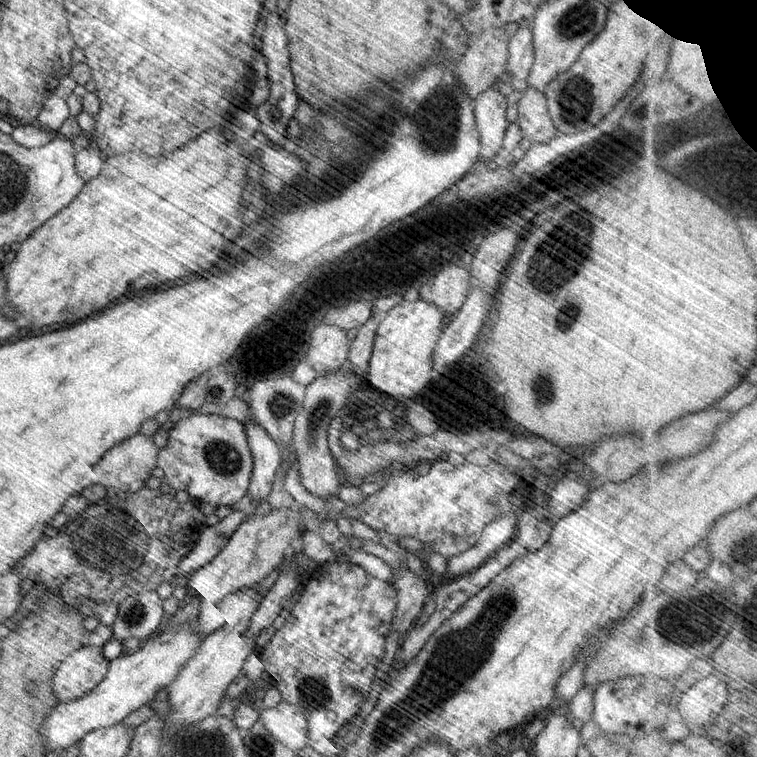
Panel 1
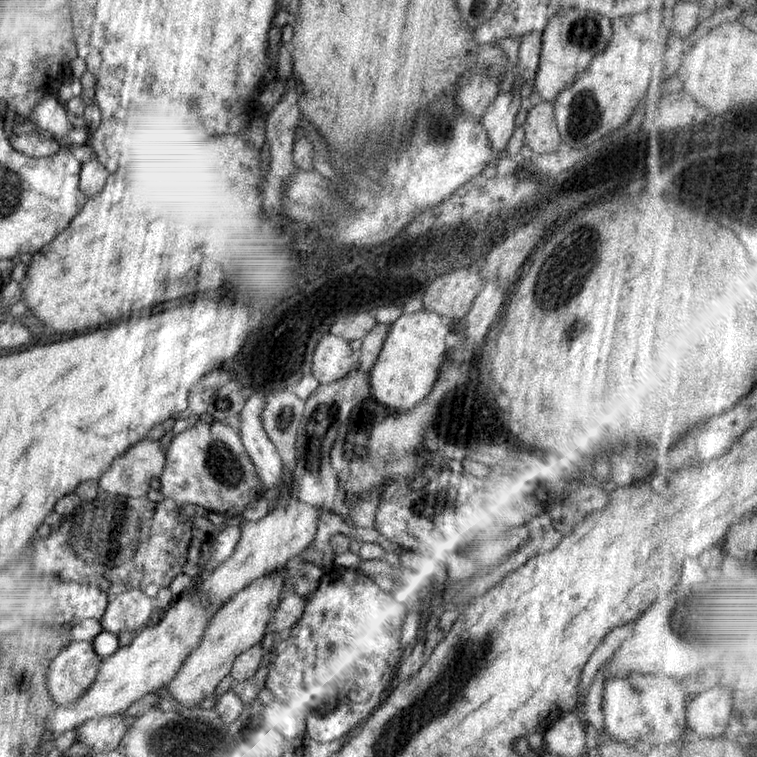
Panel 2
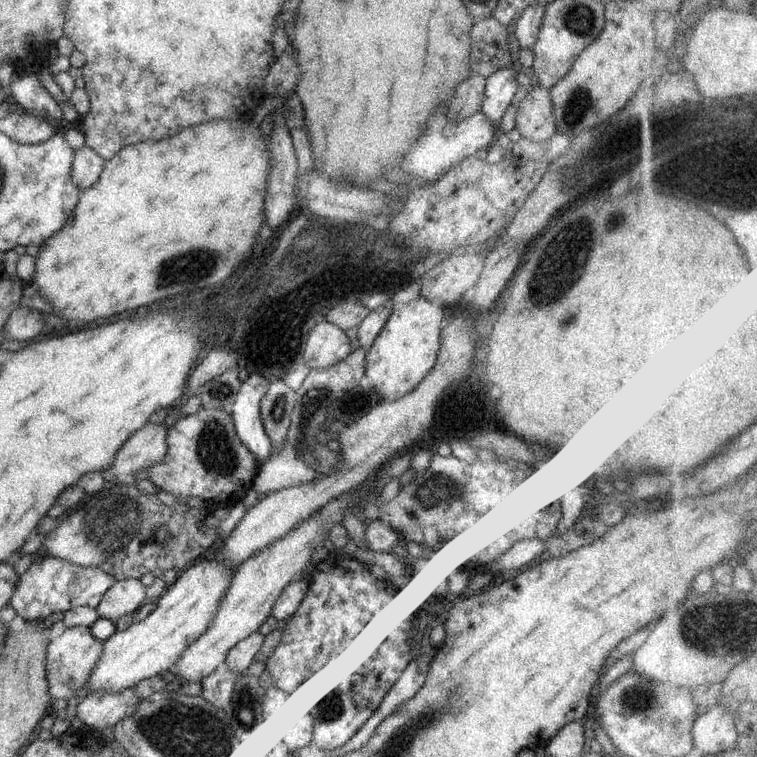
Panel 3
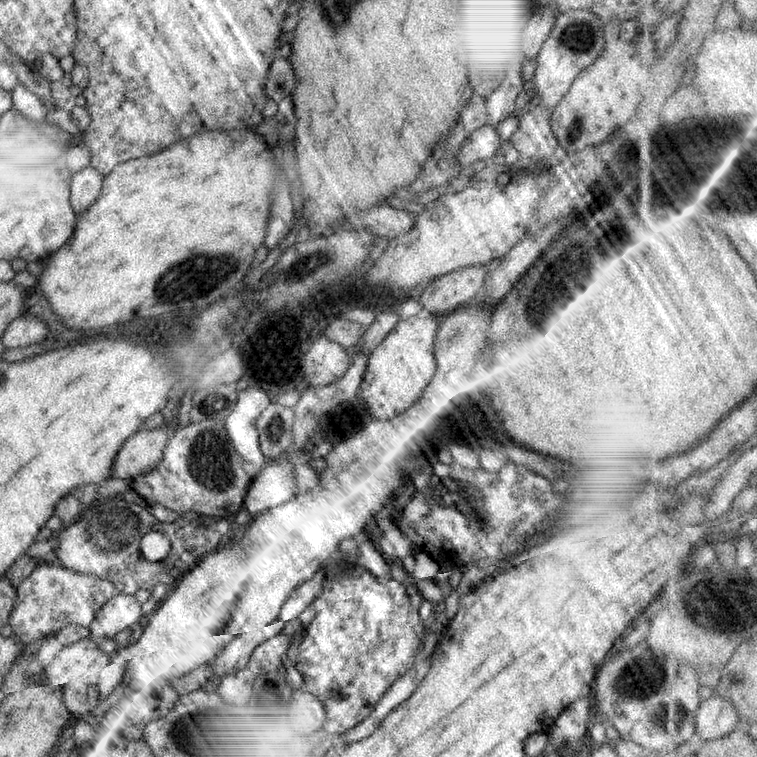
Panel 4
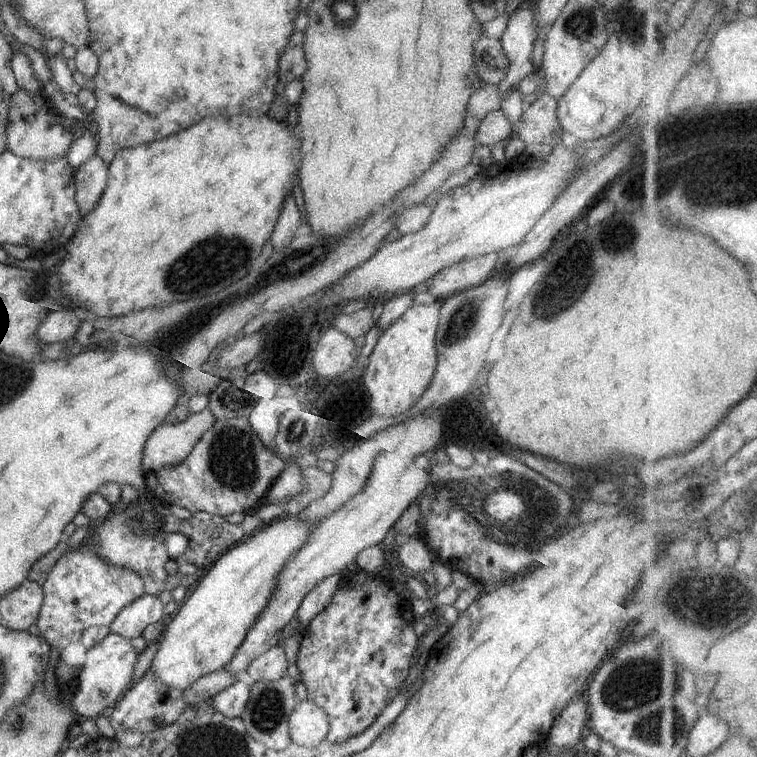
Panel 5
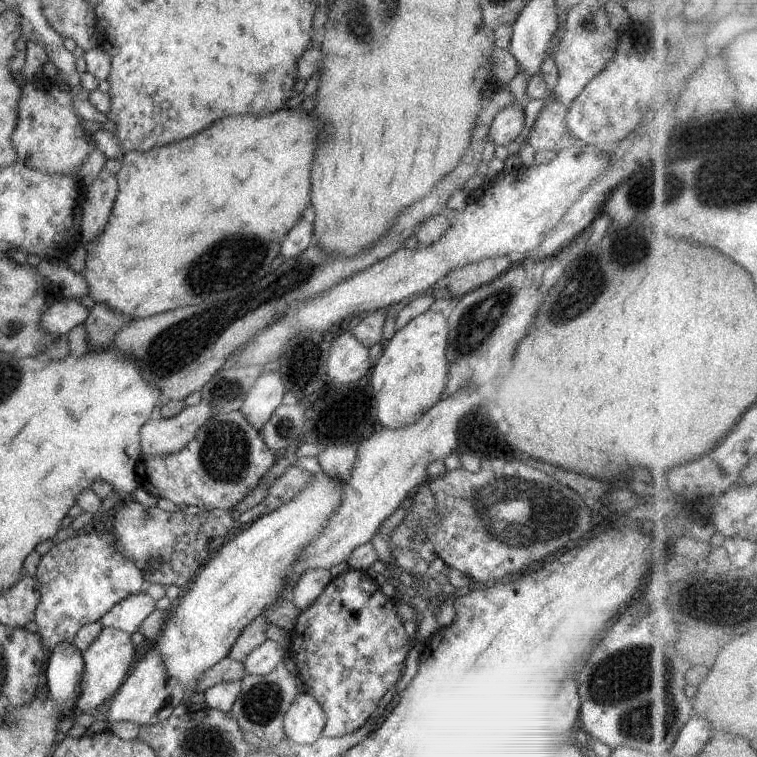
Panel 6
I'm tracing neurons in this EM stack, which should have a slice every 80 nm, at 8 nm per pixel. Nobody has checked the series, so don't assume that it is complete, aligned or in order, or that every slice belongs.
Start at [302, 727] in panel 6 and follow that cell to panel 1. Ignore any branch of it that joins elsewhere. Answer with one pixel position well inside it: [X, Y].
[287, 723]

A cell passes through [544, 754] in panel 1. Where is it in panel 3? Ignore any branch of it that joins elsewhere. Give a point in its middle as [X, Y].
[570, 743]

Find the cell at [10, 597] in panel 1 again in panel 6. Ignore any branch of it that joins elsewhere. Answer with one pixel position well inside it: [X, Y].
[16, 608]

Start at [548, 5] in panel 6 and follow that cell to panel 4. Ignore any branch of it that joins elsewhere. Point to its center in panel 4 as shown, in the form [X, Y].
[501, 103]

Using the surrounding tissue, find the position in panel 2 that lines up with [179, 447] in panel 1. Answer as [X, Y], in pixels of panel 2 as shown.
[183, 457]

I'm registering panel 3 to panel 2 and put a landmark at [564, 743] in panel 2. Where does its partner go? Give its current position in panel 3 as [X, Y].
[568, 754]

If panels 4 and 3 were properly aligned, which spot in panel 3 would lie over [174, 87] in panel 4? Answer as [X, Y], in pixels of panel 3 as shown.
[177, 71]

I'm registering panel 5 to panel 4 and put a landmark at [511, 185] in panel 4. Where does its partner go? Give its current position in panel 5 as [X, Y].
[515, 174]

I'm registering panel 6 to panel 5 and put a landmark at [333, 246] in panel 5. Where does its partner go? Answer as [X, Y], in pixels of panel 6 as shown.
[342, 251]

